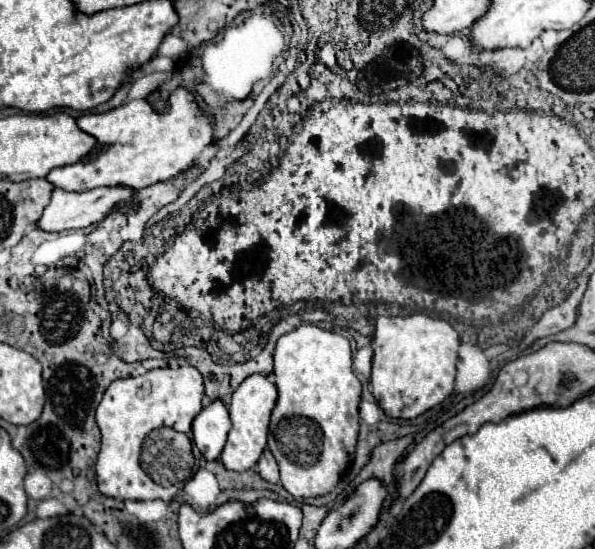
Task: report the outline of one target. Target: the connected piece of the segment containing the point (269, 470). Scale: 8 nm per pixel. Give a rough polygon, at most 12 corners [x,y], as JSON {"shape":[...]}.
{"shape":[[268,448],[256,470],[268,482],[278,482],[278,464]]}

